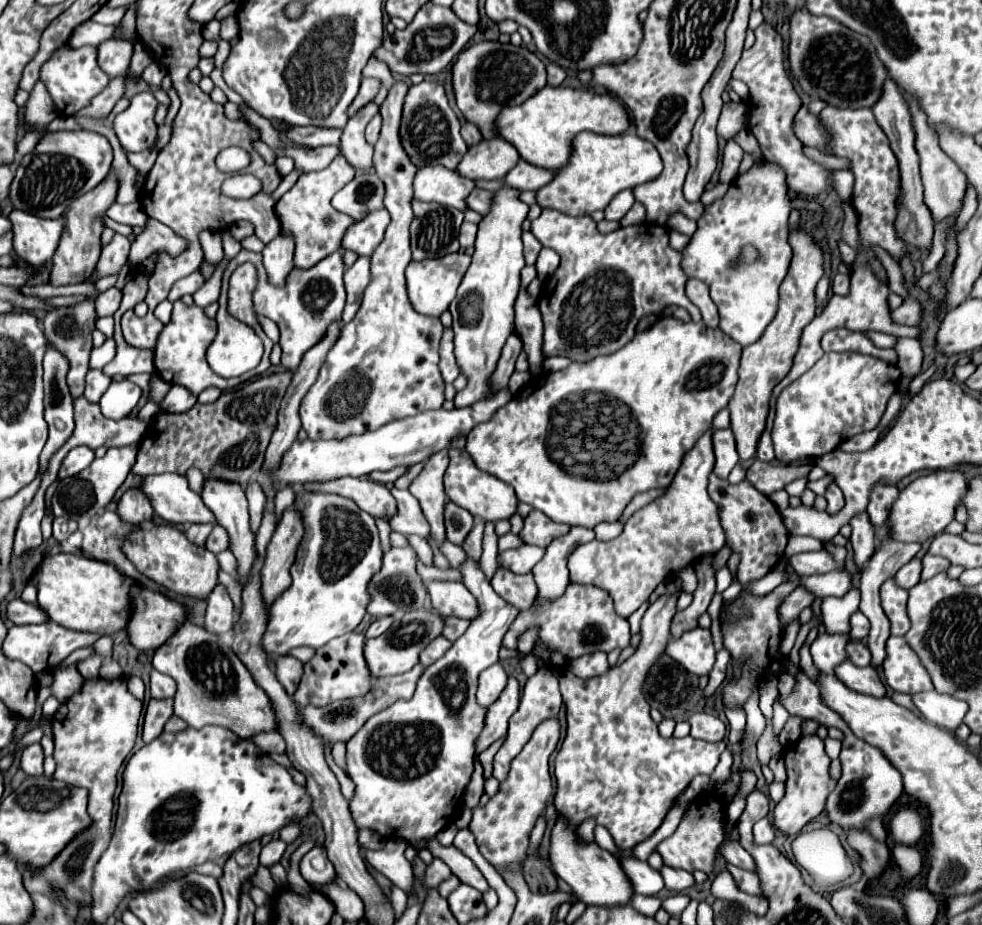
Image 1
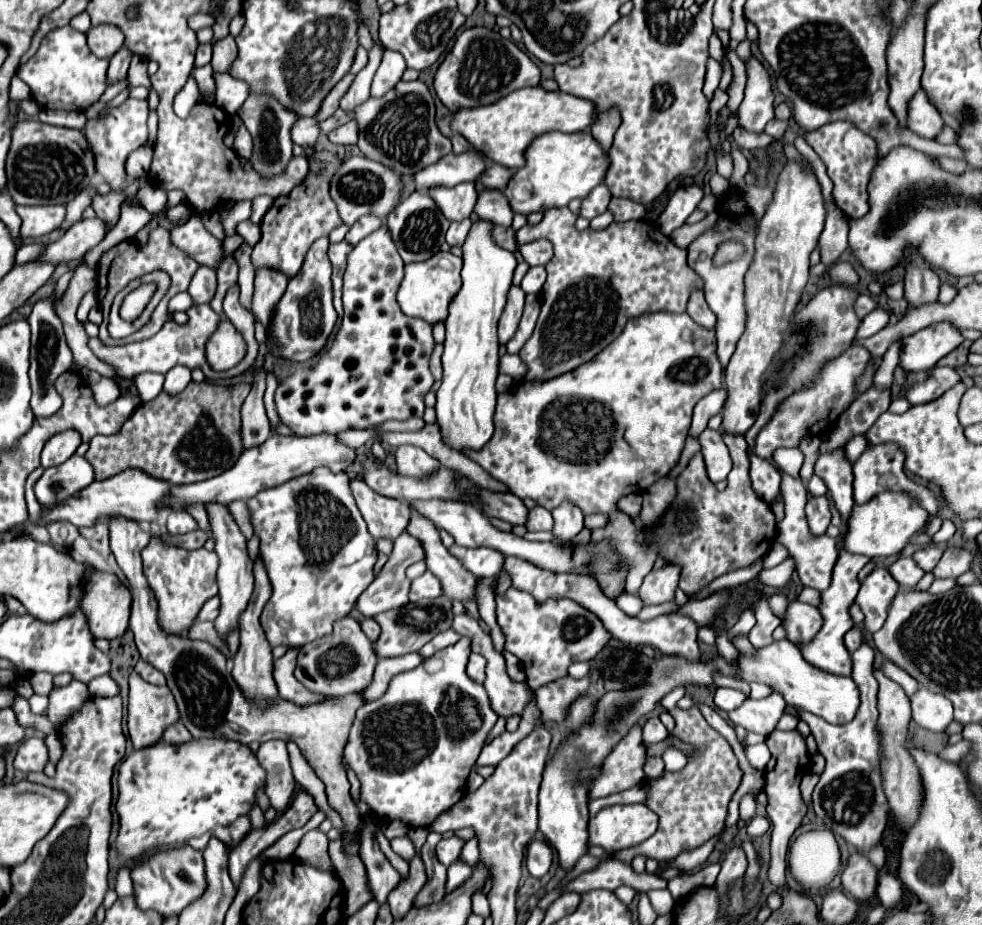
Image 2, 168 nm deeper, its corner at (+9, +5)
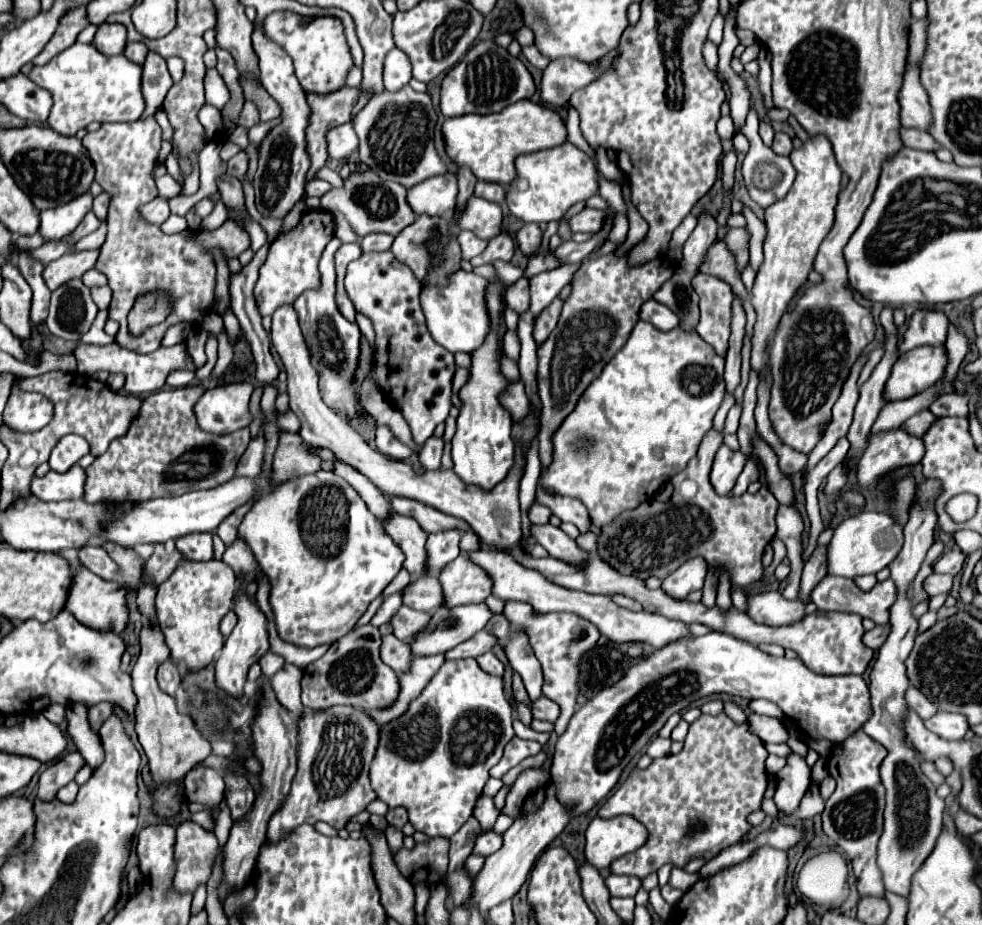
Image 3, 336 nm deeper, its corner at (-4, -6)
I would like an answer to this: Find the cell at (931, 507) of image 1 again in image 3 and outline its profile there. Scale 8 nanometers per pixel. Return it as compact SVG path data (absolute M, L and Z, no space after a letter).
M861 512L849 516L833 528L833 538L827 544L827 574L851 580L865 574L877 574L899 554L901 540L903 528L897 526L887 512Z

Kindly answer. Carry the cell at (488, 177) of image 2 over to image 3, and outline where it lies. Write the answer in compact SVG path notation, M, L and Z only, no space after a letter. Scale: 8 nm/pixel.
M477 182L473 194L479 198L485 198L489 202L497 202L497 204L505 202L505 188L495 182Z

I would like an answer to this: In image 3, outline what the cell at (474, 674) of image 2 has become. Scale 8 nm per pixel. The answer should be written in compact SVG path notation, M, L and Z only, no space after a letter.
M487 652L483 656L477 658L477 662L481 664L481 668L493 676L503 676L503 662L493 654L493 652Z

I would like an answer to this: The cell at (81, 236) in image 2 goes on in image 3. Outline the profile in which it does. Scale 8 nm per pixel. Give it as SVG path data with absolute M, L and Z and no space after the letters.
M157 196L153 202L141 206L141 216L145 216L145 220L151 224L161 226L169 218L169 198Z

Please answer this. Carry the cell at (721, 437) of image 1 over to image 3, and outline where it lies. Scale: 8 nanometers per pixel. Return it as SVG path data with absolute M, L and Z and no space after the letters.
M725 444L717 450L709 480L713 490L719 496L727 496L733 490L733 484L741 474L741 468L745 466L745 462L747 462L747 456L743 452L733 452Z

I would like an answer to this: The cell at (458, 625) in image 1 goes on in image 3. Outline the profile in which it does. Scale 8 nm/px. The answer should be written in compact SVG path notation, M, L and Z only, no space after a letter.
M541 696L541 700L533 702L533 718L537 718L537 720L555 722L557 716L559 716L559 712L561 712L559 706L553 700L545 698L545 696Z

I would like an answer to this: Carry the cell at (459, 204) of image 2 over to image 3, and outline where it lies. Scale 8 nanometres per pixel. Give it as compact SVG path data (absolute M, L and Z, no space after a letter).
M473 196L463 216L465 220L461 220L461 230L473 230L475 236L483 240L491 240L493 236L501 234L503 216L501 216L501 206L495 202Z

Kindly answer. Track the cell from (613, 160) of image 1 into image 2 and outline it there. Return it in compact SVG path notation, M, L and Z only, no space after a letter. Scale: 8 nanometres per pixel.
M552 131L538 137L528 147L528 161L520 167L506 187L506 197L516 213L544 211L550 207L566 207L572 199L586 199L594 187L604 183L610 169L608 149L604 149L590 131L562 133Z

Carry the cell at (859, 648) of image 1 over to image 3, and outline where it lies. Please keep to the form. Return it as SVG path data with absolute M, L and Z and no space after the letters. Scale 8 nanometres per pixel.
M885 624L885 626L875 626L873 630L865 632L865 636L863 636L863 642L865 642L869 648L877 650L877 648L879 648L879 646L881 646L881 644L887 640L889 632L891 632L889 624Z

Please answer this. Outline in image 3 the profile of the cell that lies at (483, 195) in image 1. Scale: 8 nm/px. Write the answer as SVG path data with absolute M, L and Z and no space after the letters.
M525 224L519 232L517 232L517 240L519 240L519 250L523 256L531 258L543 242L543 230L537 224Z

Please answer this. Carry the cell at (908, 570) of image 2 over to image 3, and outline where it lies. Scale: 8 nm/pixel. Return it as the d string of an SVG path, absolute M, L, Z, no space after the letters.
M931 574L925 580L925 590L929 590L929 596L937 596L937 594L949 594L953 586L953 578L945 576L945 574Z

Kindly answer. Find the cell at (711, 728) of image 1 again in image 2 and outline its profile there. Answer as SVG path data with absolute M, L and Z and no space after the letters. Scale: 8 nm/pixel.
M674 707L670 715L676 721L676 737L692 745L704 745L704 753L696 753L696 757L690 757L688 765L682 771L664 773L662 779L650 783L652 789L648 793L646 805L660 817L658 831L644 843L618 851L616 859L620 861L632 861L634 855L646 855L656 861L670 861L684 851L692 851L704 845L710 837L722 831L728 815L728 803L740 785L742 771L732 747L718 731L714 731L706 723L698 707L686 711Z

